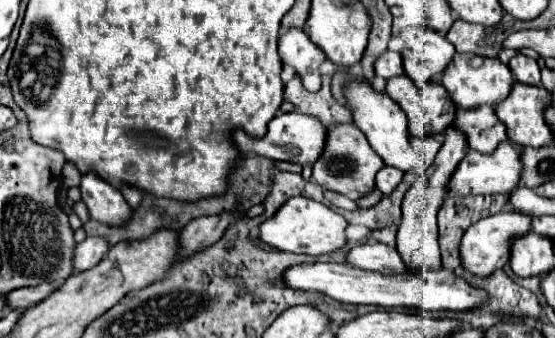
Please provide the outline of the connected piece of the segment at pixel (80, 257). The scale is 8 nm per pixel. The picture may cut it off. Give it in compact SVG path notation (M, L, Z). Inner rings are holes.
M87 236L81 244L75 246L75 260L73 260L73 268L77 272L83 272L83 270L89 270L93 266L97 266L103 256L107 254L109 250L109 242L101 236Z

